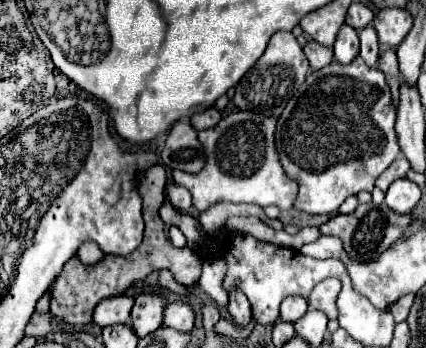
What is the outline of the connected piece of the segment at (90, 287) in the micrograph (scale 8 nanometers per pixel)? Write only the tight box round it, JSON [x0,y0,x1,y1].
[51,164,203,326]

